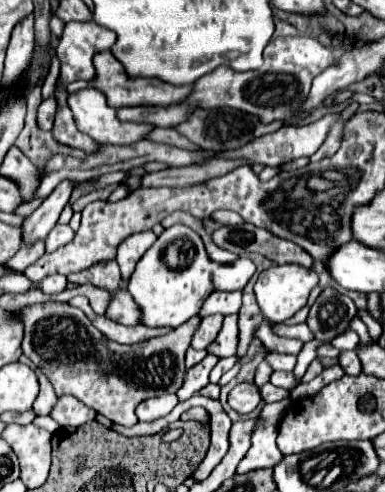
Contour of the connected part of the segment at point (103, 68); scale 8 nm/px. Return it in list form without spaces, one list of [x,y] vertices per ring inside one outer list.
[[[101,51],[95,53],[93,57],[93,65],[95,65],[95,79],[93,79],[93,87],[103,91],[103,95],[107,97],[107,105],[109,107],[135,107],[135,105],[167,105],[167,103],[177,103],[179,99],[183,99],[183,95],[187,95],[187,91],[191,91],[191,85],[183,85],[183,87],[175,87],[169,83],[163,83],[159,79],[129,79],[125,69],[119,65],[119,61],[113,57],[111,51]]]

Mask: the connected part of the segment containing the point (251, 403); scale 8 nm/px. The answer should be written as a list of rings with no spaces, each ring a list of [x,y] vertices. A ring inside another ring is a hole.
[[[249,381],[249,383],[239,383],[235,389],[231,389],[229,397],[227,397],[227,403],[231,409],[235,409],[237,413],[241,415],[247,415],[251,413],[253,409],[257,409],[257,405],[261,403],[261,393],[259,393],[259,387]]]

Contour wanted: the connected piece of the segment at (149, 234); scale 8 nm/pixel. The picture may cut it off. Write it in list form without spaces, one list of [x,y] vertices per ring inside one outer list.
[[[141,231],[141,233],[135,233],[131,235],[127,241],[123,241],[119,245],[119,251],[117,251],[117,263],[121,267],[121,275],[123,279],[129,279],[137,261],[145,255],[145,251],[155,243],[157,235],[153,231]]]

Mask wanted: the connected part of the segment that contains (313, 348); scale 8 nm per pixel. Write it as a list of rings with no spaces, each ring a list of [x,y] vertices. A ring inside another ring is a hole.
[[[313,339],[313,341],[309,341],[309,343],[303,345],[301,353],[297,355],[297,365],[295,365],[295,371],[293,371],[297,377],[303,377],[303,373],[305,373],[307,367],[309,367],[309,363],[317,357],[317,349],[319,349],[321,345],[325,345],[325,343],[331,343],[331,341],[319,341],[319,339]]]

